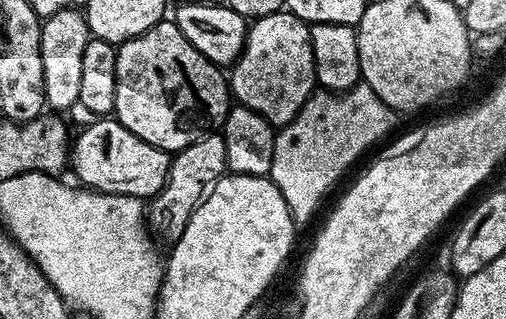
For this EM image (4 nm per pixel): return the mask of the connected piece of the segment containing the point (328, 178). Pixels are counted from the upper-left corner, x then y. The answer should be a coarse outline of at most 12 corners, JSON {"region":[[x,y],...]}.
{"region":[[313,91],[277,131],[270,178],[297,225],[397,113]]}

